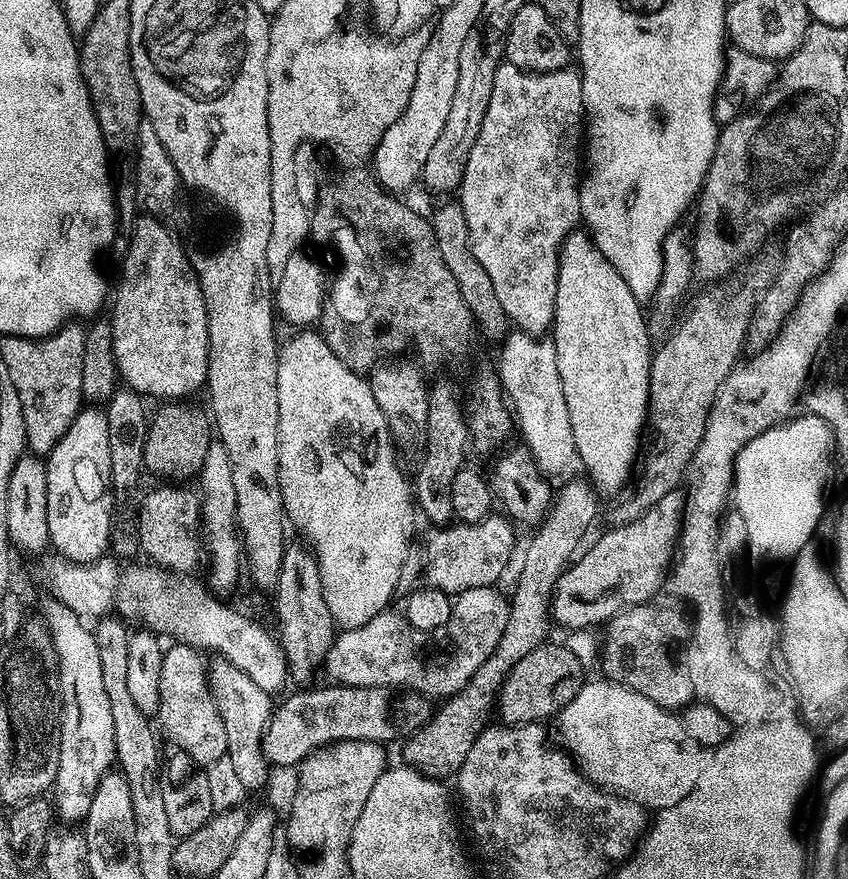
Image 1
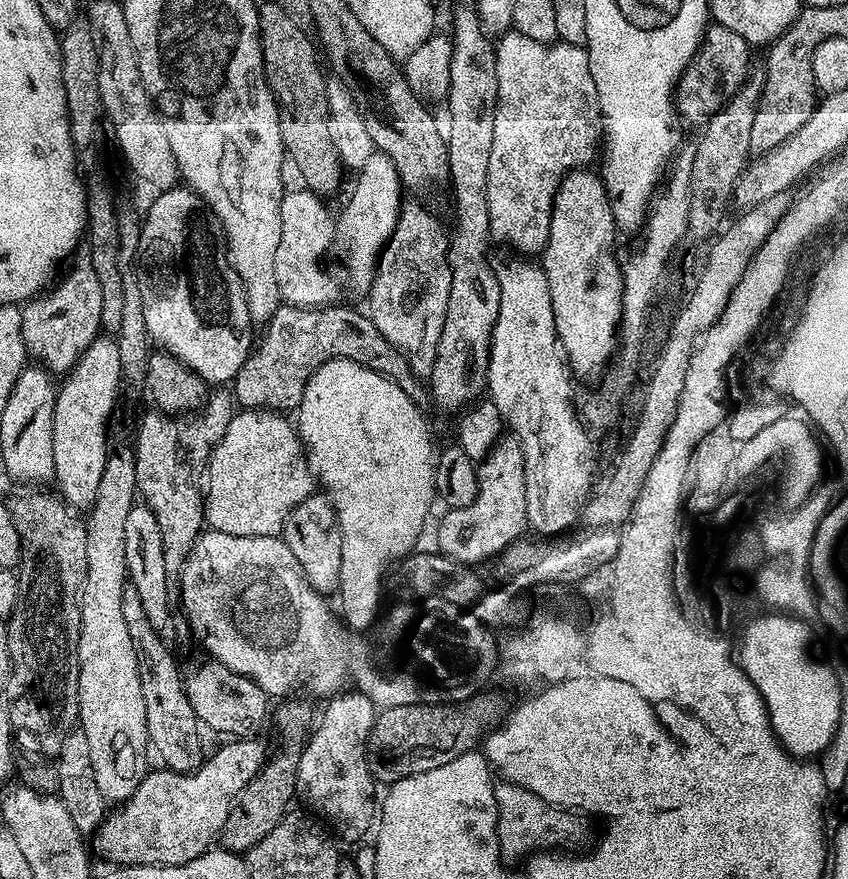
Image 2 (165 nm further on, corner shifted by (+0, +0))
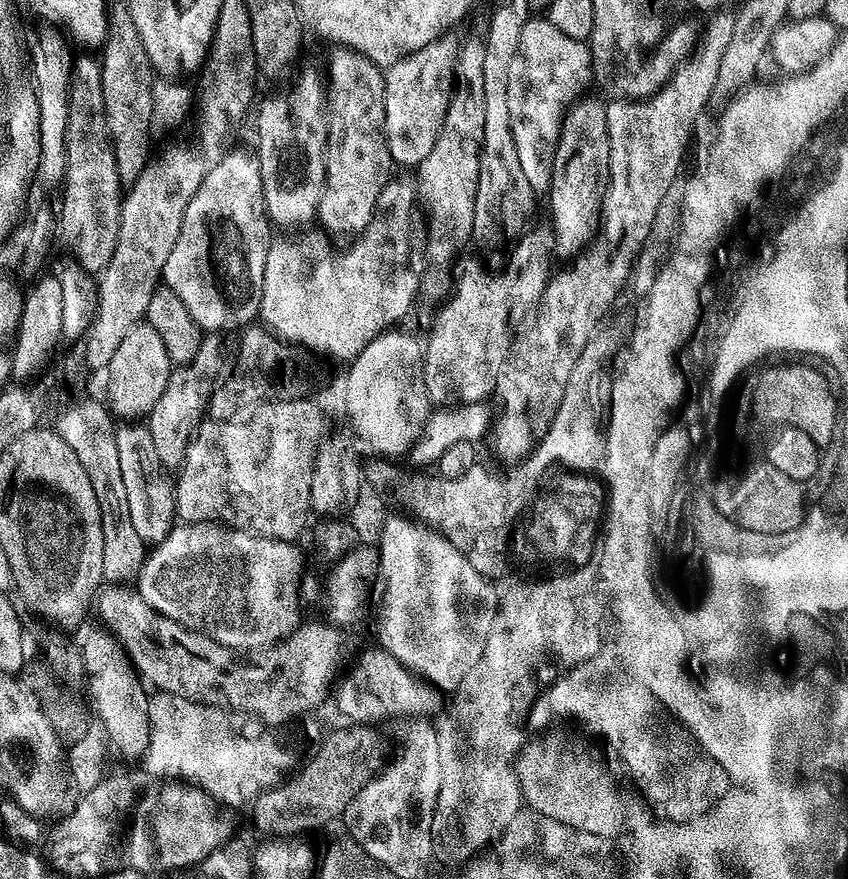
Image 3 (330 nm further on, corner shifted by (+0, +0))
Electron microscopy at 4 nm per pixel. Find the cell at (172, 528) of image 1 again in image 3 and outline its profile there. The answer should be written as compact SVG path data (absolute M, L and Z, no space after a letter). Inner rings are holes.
M212 334L201 339L200 349L192 361L179 365L173 371L172 377L166 382L166 390L162 390L162 398L154 402L154 410L146 417L146 427L150 438L154 440L154 450L165 469L176 470L183 465L188 456L188 443L205 419L212 392L225 375L224 356L216 340L219 339Z

